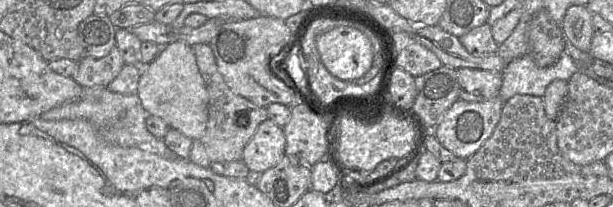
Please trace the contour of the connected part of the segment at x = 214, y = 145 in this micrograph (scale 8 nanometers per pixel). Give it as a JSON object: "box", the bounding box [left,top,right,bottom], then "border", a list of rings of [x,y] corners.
{"box":[188,43,268,168],"border":[[[201,43],[190,46],[208,92],[208,123],[204,134],[200,138],[193,140],[188,160],[206,168],[214,162],[242,160],[245,146],[255,134],[258,126],[268,119],[267,108],[259,107],[230,90],[218,71],[209,44]]]}

